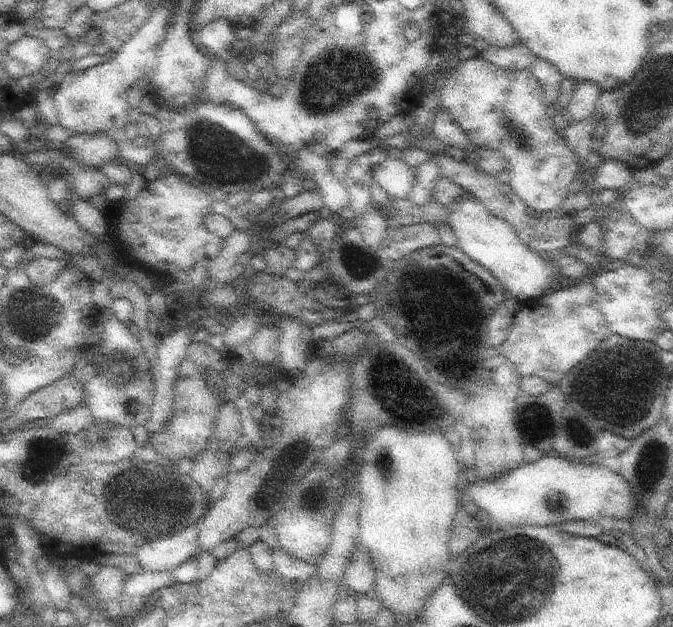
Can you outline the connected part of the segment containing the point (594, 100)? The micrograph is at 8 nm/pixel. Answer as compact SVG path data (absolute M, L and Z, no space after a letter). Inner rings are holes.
M580 82L574 92L574 97L565 109L566 114L568 114L568 124L582 122L584 118L594 115L598 111L601 92L598 84Z

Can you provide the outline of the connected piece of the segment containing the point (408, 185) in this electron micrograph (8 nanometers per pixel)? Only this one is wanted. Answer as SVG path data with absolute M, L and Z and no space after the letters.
M387 157L374 168L373 181L378 190L385 191L392 200L409 198L416 176L416 167L410 166L405 160Z

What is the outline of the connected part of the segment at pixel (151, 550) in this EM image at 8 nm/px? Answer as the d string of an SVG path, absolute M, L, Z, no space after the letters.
M190 526L176 534L160 534L138 550L142 570L152 573L173 572L183 563L197 557L201 550L199 529Z

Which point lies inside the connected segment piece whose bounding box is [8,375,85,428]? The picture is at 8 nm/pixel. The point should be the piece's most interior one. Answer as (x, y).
(66, 394)

